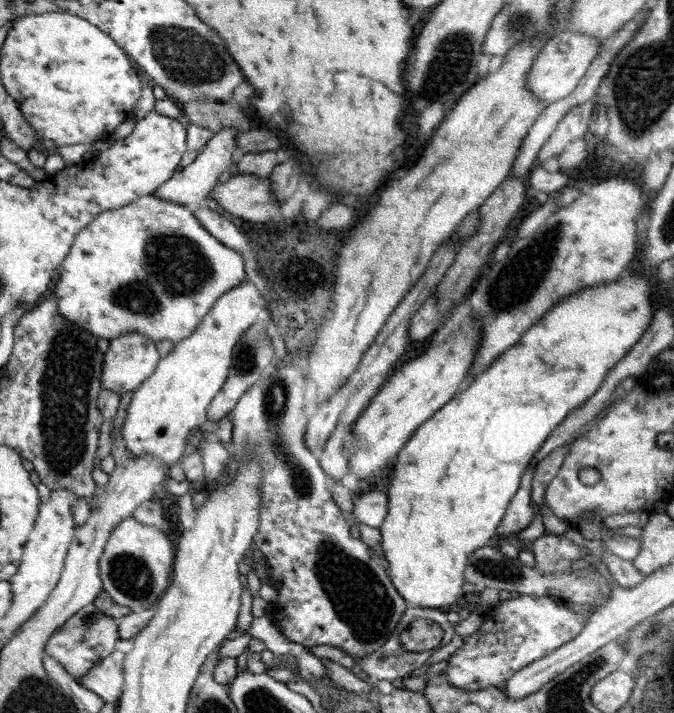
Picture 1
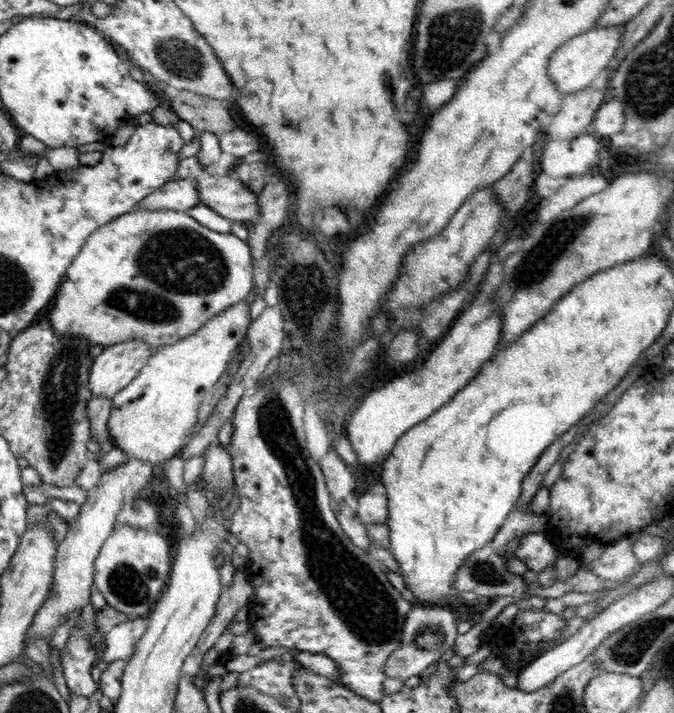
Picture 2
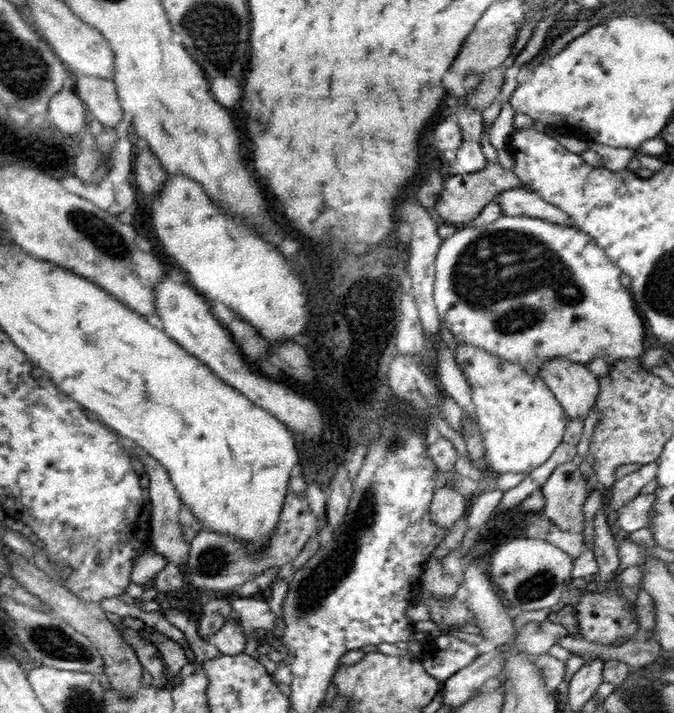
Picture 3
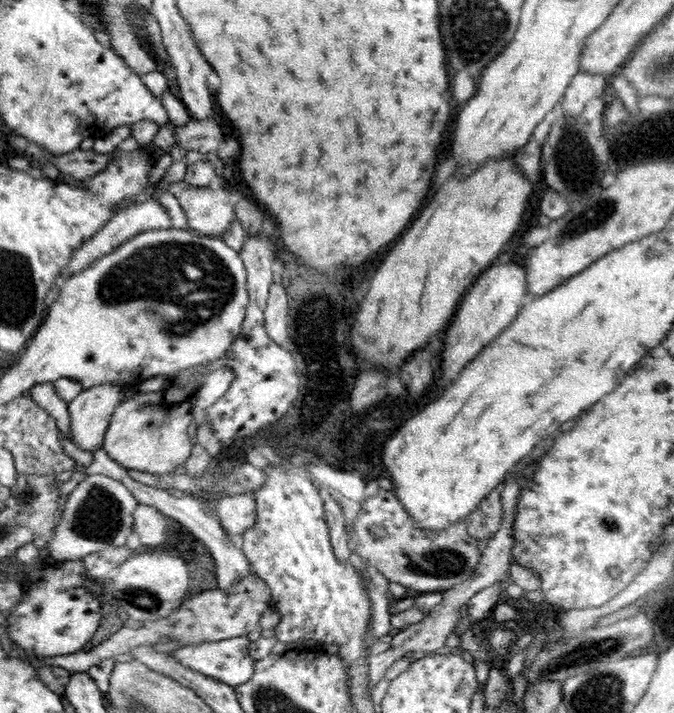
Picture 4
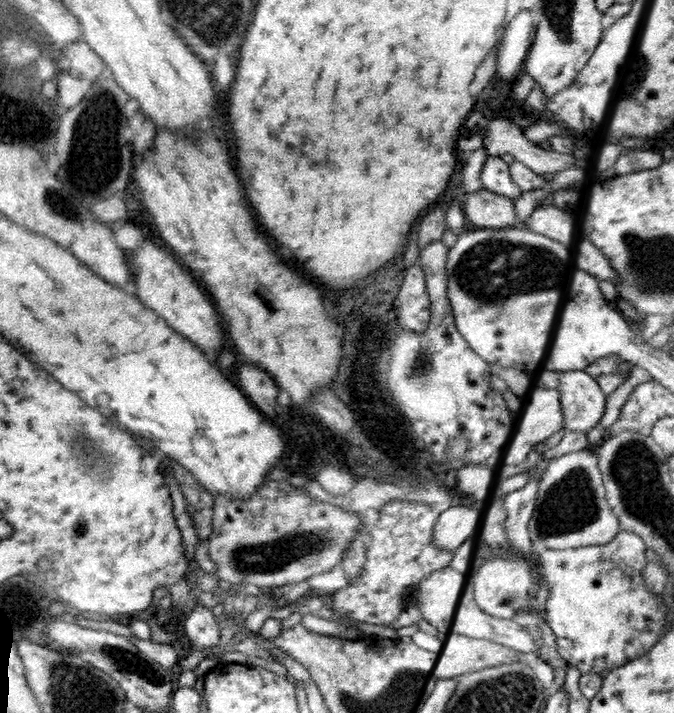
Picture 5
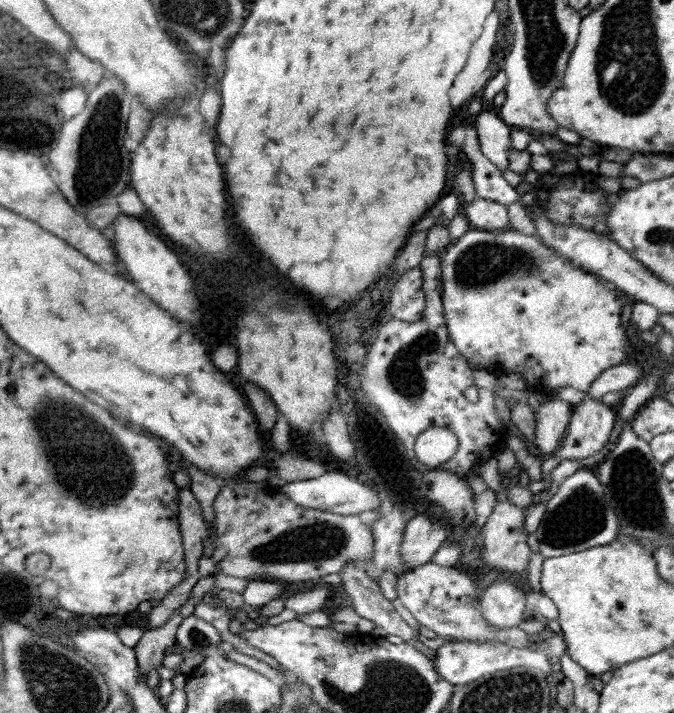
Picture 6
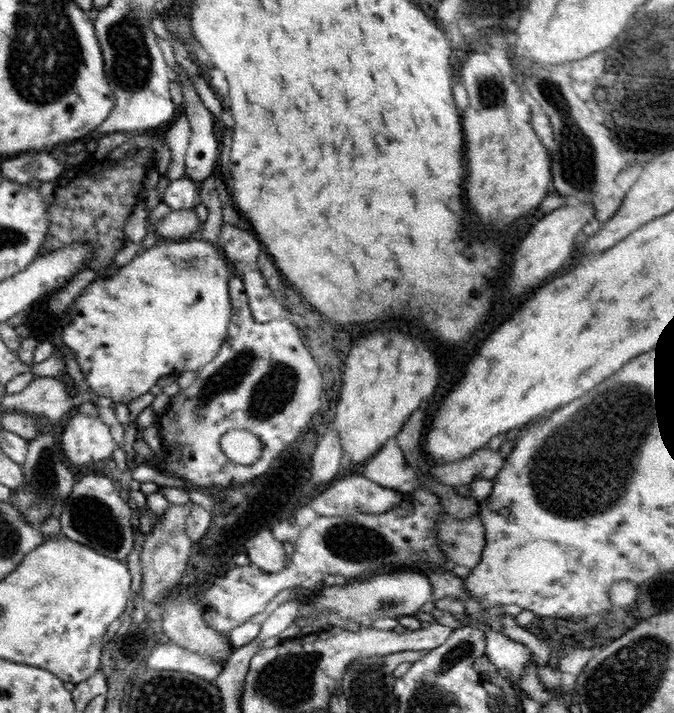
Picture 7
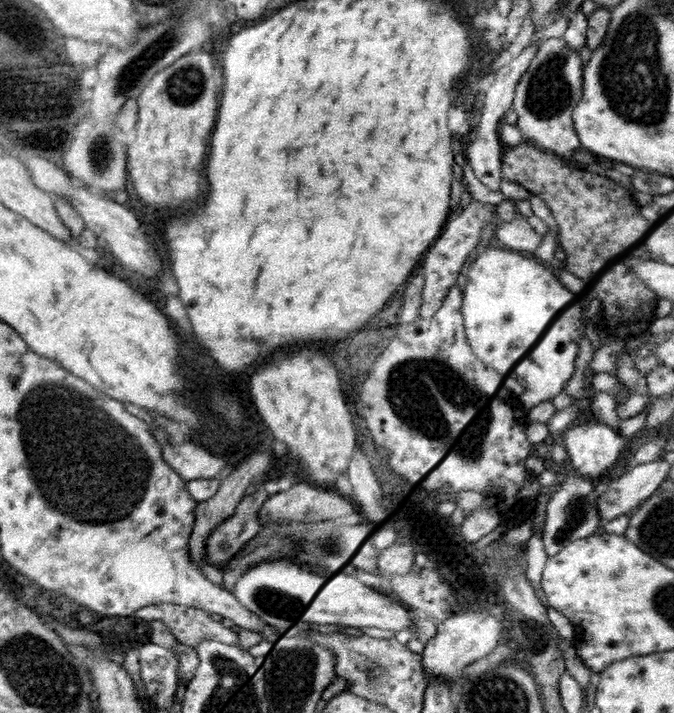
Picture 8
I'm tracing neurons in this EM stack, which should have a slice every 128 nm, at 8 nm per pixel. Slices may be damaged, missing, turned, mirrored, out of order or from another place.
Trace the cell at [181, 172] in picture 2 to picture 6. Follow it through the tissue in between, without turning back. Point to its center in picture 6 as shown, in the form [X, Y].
[483, 215]

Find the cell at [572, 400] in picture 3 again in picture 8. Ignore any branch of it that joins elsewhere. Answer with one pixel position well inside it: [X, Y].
[593, 448]

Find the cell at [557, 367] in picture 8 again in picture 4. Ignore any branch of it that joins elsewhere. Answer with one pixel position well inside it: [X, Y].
[170, 303]

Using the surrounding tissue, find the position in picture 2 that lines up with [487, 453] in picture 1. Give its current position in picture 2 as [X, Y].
[492, 459]

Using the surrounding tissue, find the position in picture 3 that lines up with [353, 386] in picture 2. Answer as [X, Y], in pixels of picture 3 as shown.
[322, 383]

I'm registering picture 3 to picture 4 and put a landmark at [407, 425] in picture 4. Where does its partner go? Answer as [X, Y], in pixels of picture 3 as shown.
[271, 414]

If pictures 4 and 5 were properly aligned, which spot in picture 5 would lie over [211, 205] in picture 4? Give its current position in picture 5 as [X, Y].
[476, 197]

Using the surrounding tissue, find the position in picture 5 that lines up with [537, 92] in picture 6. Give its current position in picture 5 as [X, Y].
[558, 96]

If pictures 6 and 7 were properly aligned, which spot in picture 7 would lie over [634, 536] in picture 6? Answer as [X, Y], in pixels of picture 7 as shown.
[40, 538]

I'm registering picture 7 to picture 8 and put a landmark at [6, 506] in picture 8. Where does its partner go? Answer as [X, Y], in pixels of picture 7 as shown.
[669, 503]

